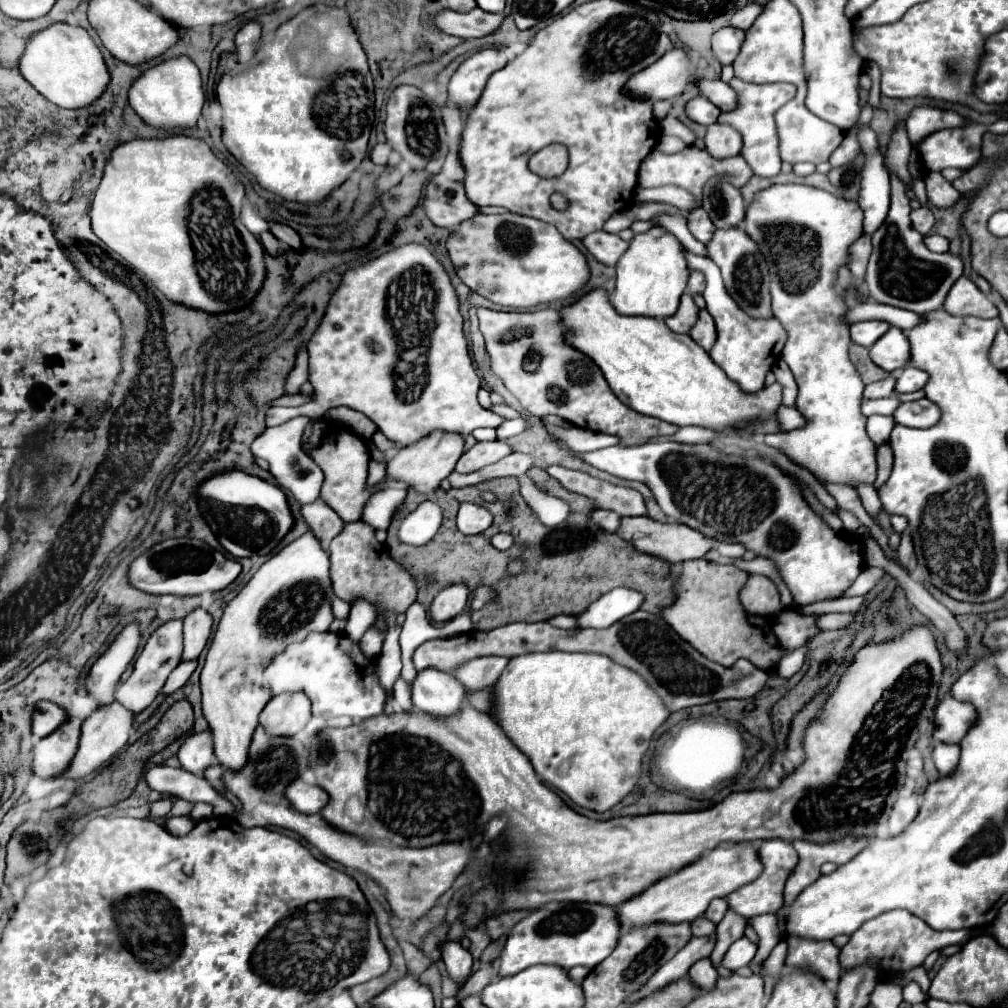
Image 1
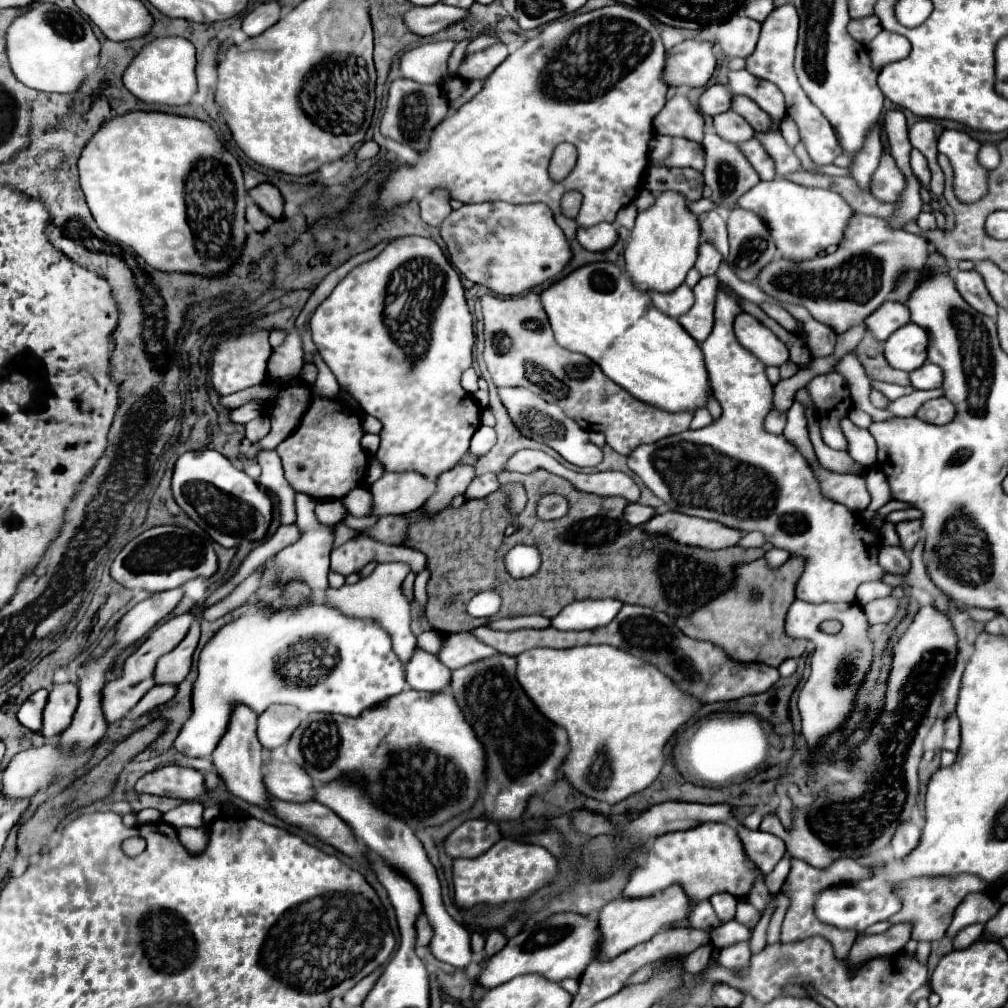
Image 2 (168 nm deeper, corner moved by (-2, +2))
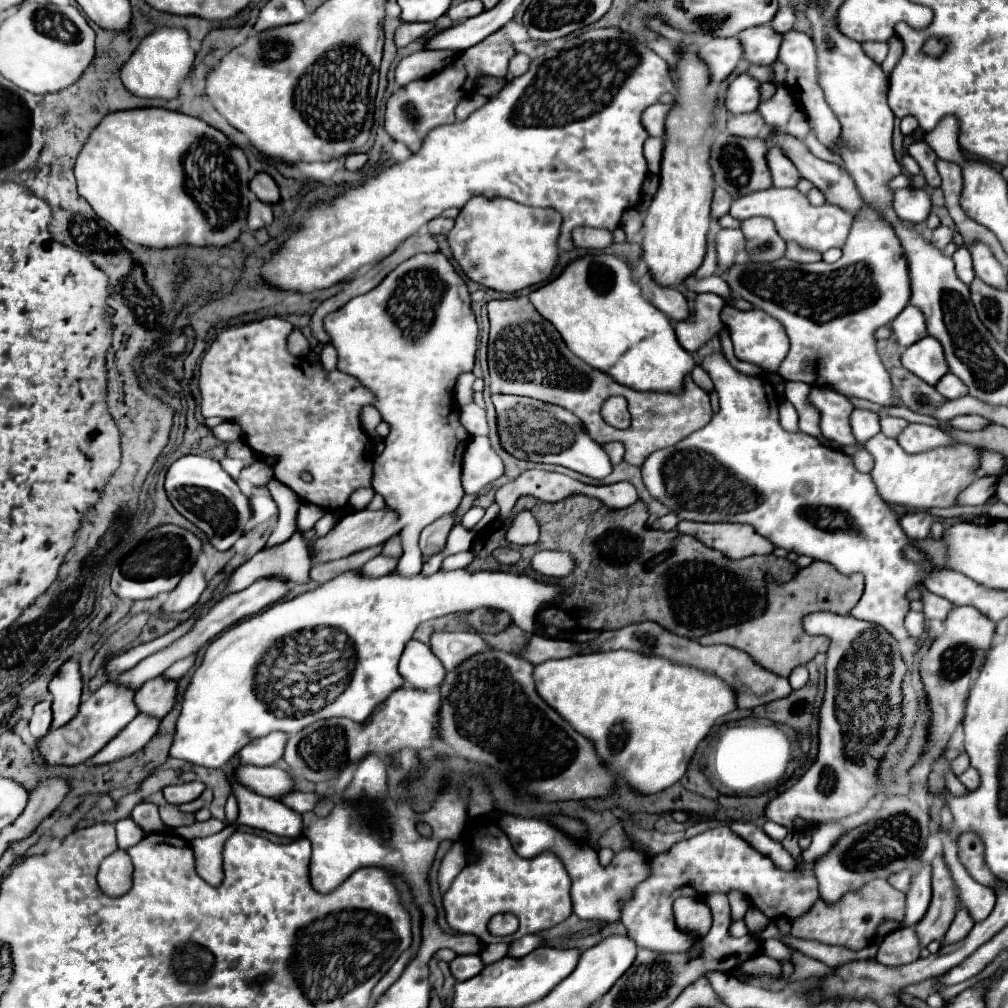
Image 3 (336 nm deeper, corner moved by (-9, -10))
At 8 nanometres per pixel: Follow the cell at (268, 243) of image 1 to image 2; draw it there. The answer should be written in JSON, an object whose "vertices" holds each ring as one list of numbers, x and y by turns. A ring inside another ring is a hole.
{"vertices":[[250,204,250,206,248,206,248,210,246,210,246,220,248,220,250,228,256,230,256,232,266,232,266,230,272,226,272,222,268,220,268,216,264,216,264,214,256,208,256,204]]}

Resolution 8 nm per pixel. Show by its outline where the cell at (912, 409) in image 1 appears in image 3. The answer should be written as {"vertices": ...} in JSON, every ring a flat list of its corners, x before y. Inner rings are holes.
{"vertices":[[957,416,955,420,951,420,951,426,957,430,981,430,989,424,991,422,983,420,983,416]]}

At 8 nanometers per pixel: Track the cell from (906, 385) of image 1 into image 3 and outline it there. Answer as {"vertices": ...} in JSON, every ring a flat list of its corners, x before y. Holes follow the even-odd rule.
{"vertices":[[951,372,947,376,943,376,943,380,939,380,939,386,935,386,935,388,939,388,939,394,947,396,949,400,967,394,967,386]]}

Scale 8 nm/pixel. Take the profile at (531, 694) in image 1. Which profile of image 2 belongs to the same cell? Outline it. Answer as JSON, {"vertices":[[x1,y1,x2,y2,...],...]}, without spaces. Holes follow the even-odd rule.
{"vertices":[[580,646,570,650,536,648,522,652,516,660,516,680,524,688,526,696,544,718,564,728,568,734,570,750,560,764,562,778,566,778,584,796,608,804,622,802,656,780,664,764,662,748,666,740,686,724,700,706,692,696,672,686,672,680,666,680,658,668,652,668,652,664,612,646]]}

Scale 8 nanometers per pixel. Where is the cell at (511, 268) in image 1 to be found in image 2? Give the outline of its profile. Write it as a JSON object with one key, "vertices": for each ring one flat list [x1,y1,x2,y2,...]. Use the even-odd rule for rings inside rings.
{"vertices":[[464,204,444,220,440,232,458,272,504,298,524,294,534,286,554,280,572,260,564,232,560,232,544,204]]}

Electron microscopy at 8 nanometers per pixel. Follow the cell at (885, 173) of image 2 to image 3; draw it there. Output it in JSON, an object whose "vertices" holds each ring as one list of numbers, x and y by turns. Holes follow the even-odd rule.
{"vertices":[[909,186,895,192,893,208,903,222,923,224,931,212,931,196,925,190]]}

